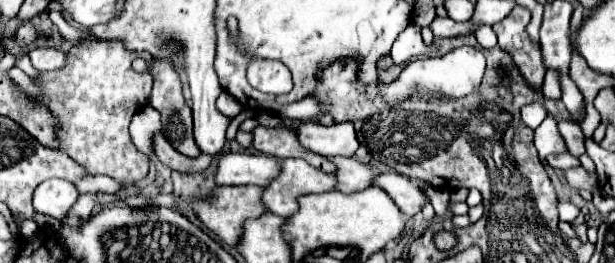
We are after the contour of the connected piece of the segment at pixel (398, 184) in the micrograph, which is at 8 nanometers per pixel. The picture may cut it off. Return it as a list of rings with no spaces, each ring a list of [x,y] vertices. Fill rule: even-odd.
[[[381,173],[373,179],[373,185],[381,187],[393,199],[393,203],[399,207],[399,211],[407,217],[417,215],[421,211],[421,207],[425,205],[425,195],[405,175]]]

